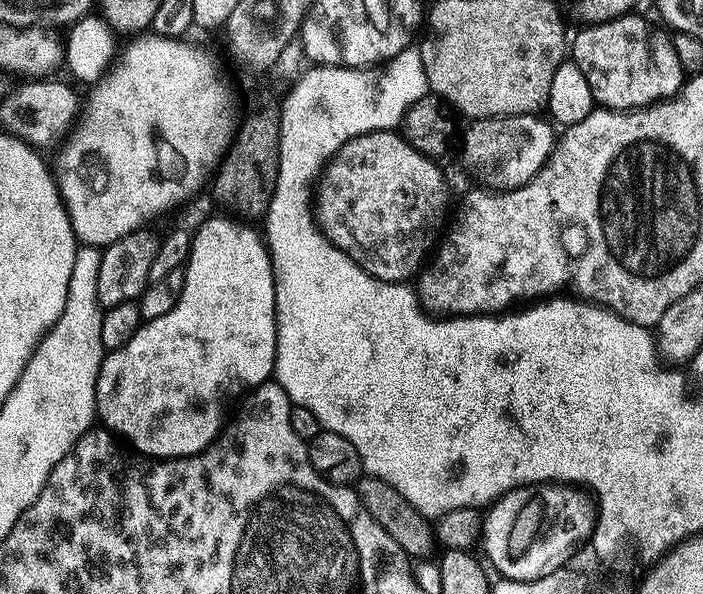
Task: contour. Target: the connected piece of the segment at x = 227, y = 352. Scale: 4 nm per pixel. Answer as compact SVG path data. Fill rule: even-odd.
M224 216L221 217L208 220L200 229L195 229L192 237L192 251L189 252L183 267L184 285L174 310L170 310L170 314L162 314L162 318L154 318L141 323L140 329L125 342L124 347L109 351L100 364L100 373L96 379L96 415L99 423L117 437L123 438L125 436L129 440L127 443L137 453L153 458L198 454L203 448L207 448L222 431L226 415L224 416L224 404L220 401L220 395L231 390L232 384L228 380L234 380L238 384L255 386L265 383L273 375L276 363L276 285L272 278L272 257L268 255L261 233L259 236L252 229L255 227L247 226L245 223Z

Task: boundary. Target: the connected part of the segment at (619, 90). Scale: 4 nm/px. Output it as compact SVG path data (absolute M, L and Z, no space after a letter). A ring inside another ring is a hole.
M629 14L601 24L589 24L581 27L581 32L573 40L571 37L571 63L576 64L582 74L586 74L586 82L590 82L592 98L597 105L613 110L639 110L675 97L684 87L686 73L678 62L678 54L674 52L669 33L651 28L642 17L636 15Z

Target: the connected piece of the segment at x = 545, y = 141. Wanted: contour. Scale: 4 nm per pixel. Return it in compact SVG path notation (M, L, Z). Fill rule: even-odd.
M496 114L491 118L473 119L464 132L463 167L469 173L472 171L488 190L521 188L529 184L538 170L542 170L558 139L557 133L552 133L553 125L540 118L536 114Z

